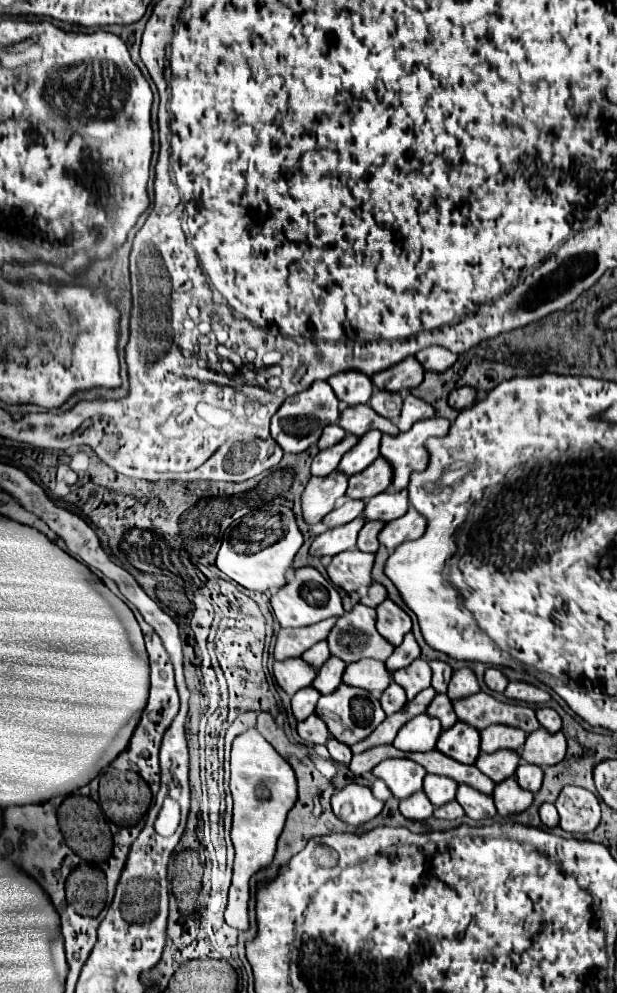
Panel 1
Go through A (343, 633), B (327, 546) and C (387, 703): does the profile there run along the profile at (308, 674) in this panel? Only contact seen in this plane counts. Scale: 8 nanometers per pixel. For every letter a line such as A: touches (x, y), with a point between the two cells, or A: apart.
A: apart
B: apart
C: apart

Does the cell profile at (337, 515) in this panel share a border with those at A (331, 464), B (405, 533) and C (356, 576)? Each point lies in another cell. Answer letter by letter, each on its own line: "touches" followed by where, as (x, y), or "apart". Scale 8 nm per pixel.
A: apart
B: apart
C: apart

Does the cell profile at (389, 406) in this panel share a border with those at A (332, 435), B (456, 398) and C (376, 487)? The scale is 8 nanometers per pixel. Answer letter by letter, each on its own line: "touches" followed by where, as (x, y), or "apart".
A: apart
B: apart
C: apart

